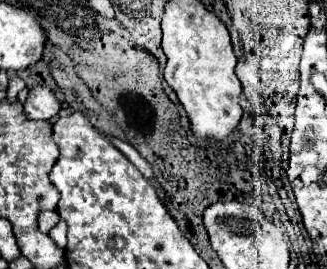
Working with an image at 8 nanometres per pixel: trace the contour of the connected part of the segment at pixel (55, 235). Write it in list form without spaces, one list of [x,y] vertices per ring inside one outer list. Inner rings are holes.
[[[61,220],[51,232],[49,232],[49,236],[57,242],[57,246],[59,248],[65,248],[65,242],[67,242],[67,238],[65,238],[65,234],[67,234],[67,224]]]

